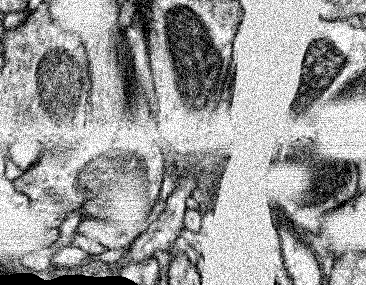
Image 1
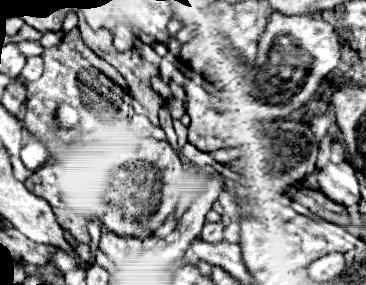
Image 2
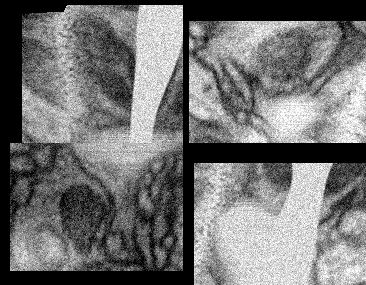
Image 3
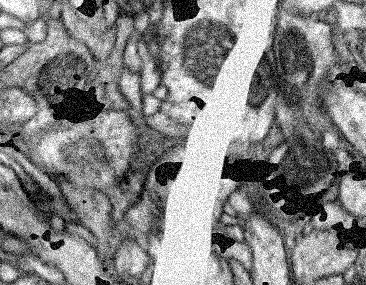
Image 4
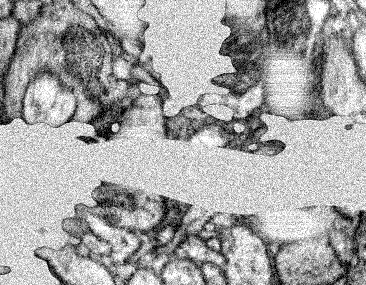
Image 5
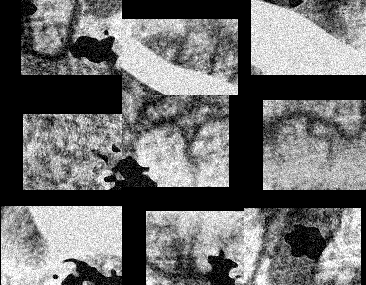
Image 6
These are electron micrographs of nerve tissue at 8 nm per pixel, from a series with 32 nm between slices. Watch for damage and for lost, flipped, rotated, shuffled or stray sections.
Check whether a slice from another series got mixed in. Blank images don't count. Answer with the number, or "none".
6

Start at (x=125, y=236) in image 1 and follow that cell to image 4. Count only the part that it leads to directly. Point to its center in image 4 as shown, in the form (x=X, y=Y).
(x=93, y=212)

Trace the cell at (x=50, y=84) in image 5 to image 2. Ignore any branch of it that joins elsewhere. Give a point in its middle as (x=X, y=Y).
(x=68, y=117)

